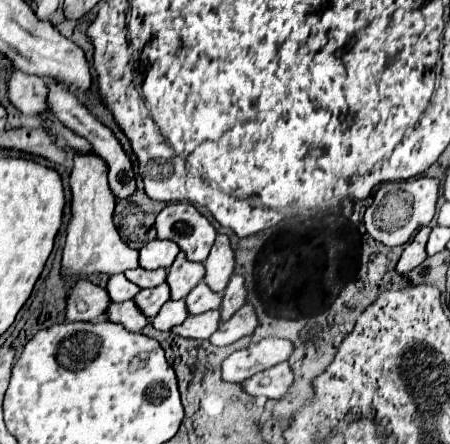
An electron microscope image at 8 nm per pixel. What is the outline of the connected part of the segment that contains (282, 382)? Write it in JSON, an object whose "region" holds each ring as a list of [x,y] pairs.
{"region":[[[277,364],[275,368],[267,368],[267,372],[259,372],[253,378],[243,382],[243,390],[251,396],[267,396],[269,400],[277,400],[287,394],[289,386],[293,382],[293,372],[289,370],[289,364]]]}

